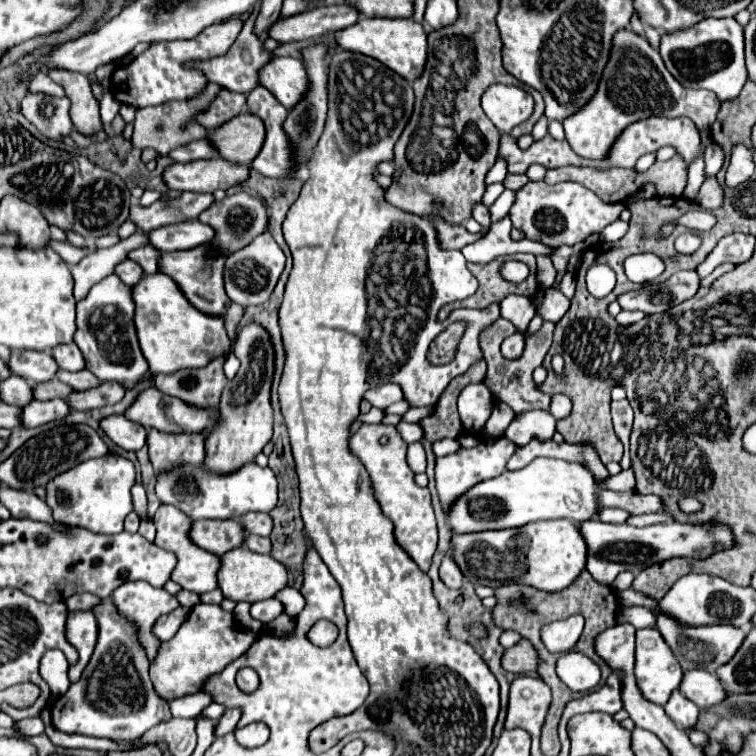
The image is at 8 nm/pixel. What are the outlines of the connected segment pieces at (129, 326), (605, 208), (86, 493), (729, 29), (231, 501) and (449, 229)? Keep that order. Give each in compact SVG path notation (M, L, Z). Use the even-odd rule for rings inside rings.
M115 274L97 282L85 300L77 304L77 332L73 340L83 352L87 368L99 380L117 380L125 384L125 388L133 388L149 368L147 360L141 356L133 328L131 288L125 286Z
M541 180L529 182L517 190L509 218L513 226L523 230L529 240L537 240L547 246L573 246L577 242L585 242L591 234L601 234L607 224L619 218L623 208L623 204L605 204L599 196L585 190L577 182L561 182L549 186Z
M117 454L93 458L85 464L79 464L77 468L71 468L59 476L55 476L51 482L47 482L45 490L45 502L53 510L53 520L63 524L73 524L81 528L89 528L91 532L101 534L119 534L123 530L125 516L133 510L131 500L131 486L135 484L135 468L133 464ZM55 490L63 490L69 494L71 504L61 506L55 498Z
M705 18L691 28L671 34L665 32L659 54L673 78L685 88L705 88L715 92L719 100L733 100L747 82L743 46L743 26L735 18Z
M255 462L243 464L239 470L235 470L231 474L209 472L205 468L205 464L199 464L199 466L181 464L181 466L173 466L173 468L157 474L155 494L161 504L171 504L171 506L179 508L191 520L199 520L199 518L235 518L237 520L245 512L269 512L277 504L277 478L271 468L261 468Z
M423 216L427 222L431 222L437 230L437 240L443 250L461 250L463 246L475 242L481 238L481 234L471 234L463 224L449 224L441 216Z

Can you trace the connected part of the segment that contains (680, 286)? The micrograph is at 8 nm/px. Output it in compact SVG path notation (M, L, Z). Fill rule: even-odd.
M677 272L665 282L645 284L635 292L625 292L617 298L617 302L623 310L641 310L645 314L657 314L693 298L697 290L697 272Z

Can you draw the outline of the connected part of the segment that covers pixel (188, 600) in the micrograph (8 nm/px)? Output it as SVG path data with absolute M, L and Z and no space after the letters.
M184 589L176 595L176 598L182 606L187 608L192 608L200 602L198 594Z

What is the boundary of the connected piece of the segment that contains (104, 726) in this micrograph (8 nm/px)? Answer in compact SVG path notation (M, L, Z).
M105 600L101 608L95 608L95 616L99 622L95 652L81 680L71 684L69 690L53 702L51 720L59 732L131 742L141 738L149 728L171 720L169 702L161 700L153 692L153 684L149 680L149 660L137 644L133 624L121 620L111 600Z

